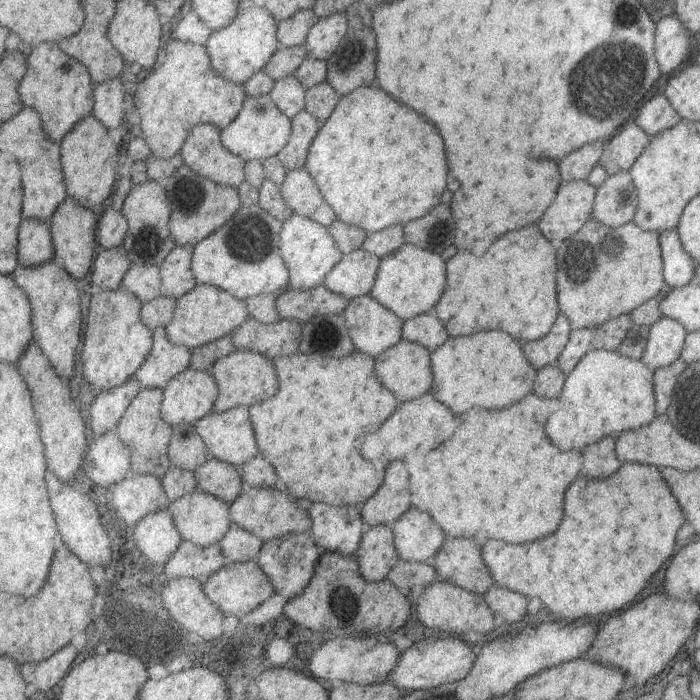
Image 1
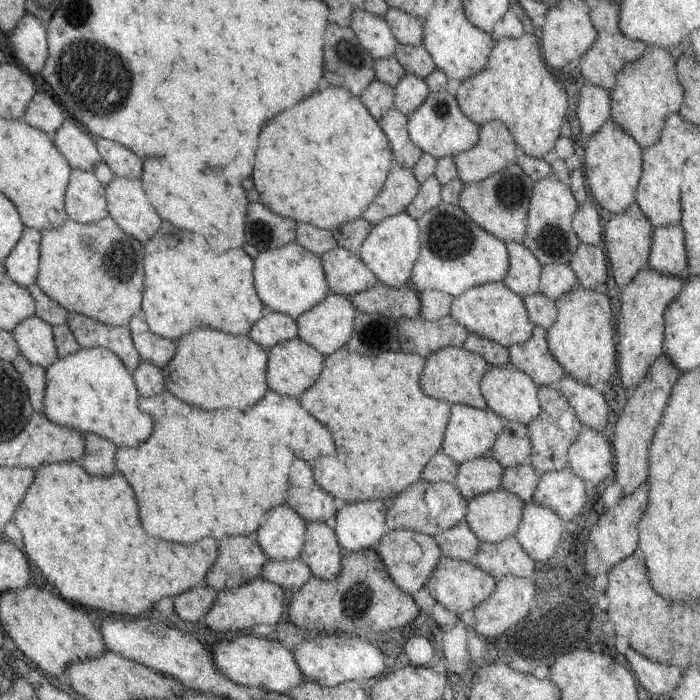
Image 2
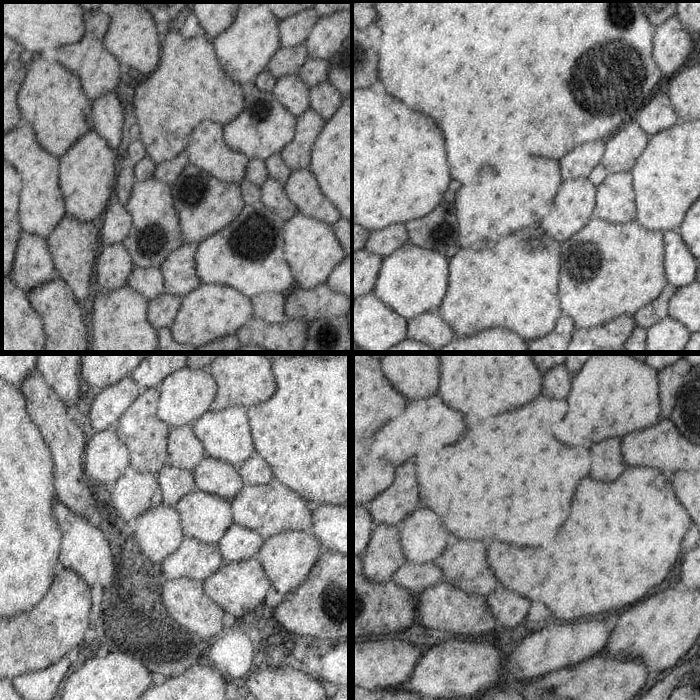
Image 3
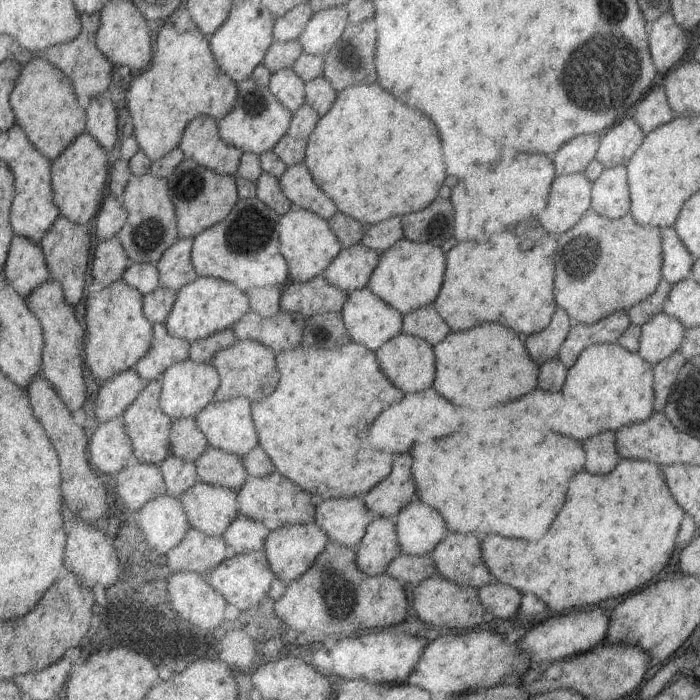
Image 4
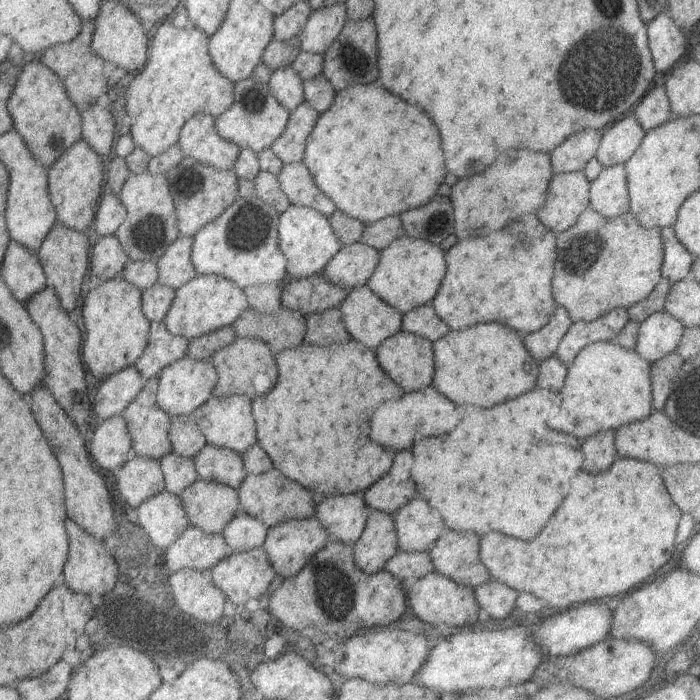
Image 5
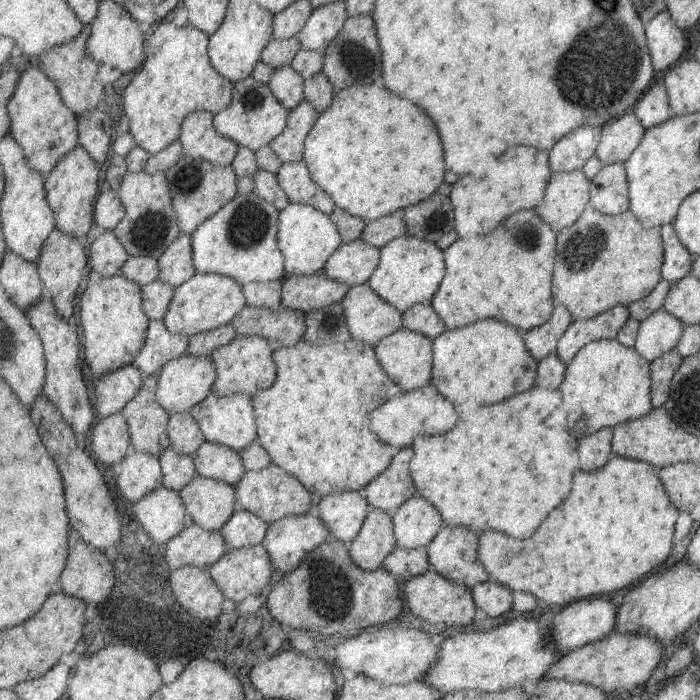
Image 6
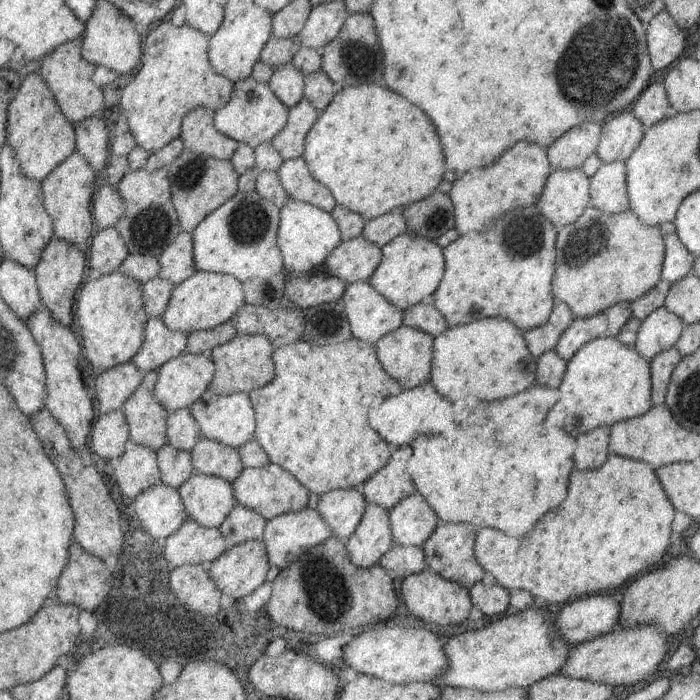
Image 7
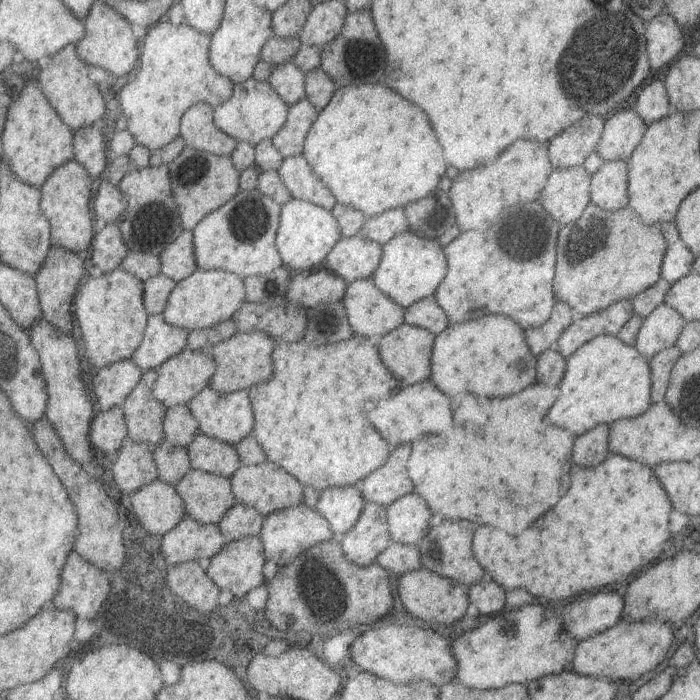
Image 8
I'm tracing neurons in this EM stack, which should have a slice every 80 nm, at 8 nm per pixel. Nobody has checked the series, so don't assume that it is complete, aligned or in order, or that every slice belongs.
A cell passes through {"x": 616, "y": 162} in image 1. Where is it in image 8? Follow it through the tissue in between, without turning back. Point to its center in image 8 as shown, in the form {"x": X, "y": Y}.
{"x": 623, "y": 130}

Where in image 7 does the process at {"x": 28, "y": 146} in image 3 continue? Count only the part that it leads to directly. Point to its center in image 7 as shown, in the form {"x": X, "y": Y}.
{"x": 25, "y": 228}

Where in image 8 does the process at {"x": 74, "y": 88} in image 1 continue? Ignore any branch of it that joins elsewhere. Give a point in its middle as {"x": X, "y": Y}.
{"x": 38, "y": 143}

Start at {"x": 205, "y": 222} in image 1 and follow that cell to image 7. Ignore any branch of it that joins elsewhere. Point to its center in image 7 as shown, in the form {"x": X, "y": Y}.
{"x": 199, "y": 185}

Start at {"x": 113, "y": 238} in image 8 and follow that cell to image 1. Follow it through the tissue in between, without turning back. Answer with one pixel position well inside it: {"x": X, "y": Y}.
{"x": 107, "y": 274}

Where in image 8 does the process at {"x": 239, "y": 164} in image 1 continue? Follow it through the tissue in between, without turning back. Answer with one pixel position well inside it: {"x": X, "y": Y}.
{"x": 198, "y": 131}

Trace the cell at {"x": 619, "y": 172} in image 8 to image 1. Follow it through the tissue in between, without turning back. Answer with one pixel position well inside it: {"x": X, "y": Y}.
{"x": 615, "y": 200}

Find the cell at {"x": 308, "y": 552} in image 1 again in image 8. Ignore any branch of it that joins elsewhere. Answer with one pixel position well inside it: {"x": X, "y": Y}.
{"x": 289, "y": 532}

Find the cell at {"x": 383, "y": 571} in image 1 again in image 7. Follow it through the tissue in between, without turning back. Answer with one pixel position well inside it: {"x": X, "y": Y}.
{"x": 373, "y": 538}

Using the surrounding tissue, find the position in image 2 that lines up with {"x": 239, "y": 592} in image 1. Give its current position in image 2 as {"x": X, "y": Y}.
{"x": 460, "y": 592}

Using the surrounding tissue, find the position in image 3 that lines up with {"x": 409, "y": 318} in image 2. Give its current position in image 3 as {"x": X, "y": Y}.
{"x": 294, "y": 321}

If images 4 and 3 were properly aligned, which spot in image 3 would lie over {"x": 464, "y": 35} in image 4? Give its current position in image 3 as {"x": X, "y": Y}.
{"x": 468, "y": 38}

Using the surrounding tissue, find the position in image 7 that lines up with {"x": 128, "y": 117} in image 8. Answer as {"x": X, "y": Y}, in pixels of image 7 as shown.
{"x": 128, "y": 117}

